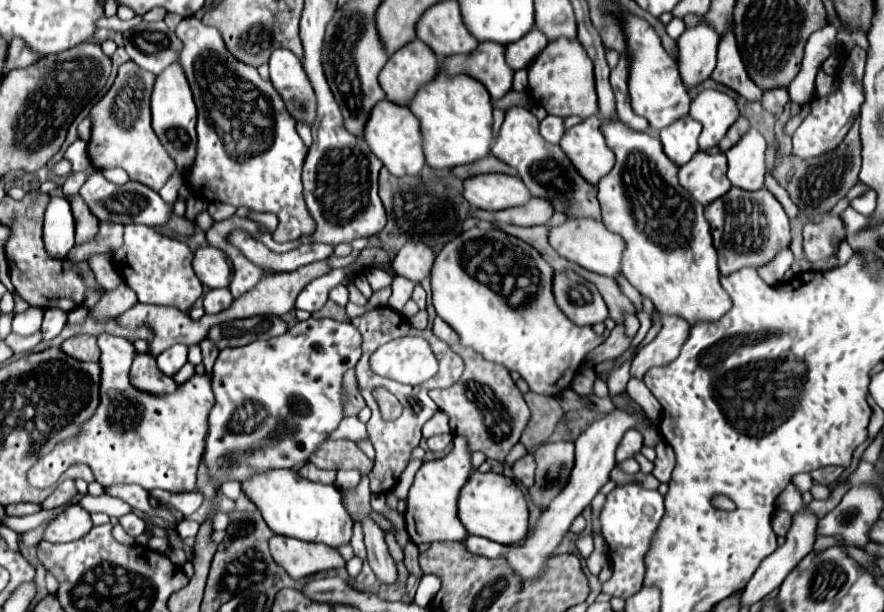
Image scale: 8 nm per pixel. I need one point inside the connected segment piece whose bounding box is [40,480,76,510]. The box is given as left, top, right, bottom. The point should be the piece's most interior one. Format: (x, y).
(64, 491)

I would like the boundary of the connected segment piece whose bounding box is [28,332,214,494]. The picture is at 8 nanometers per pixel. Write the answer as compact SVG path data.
M98 334L102 384L100 406L82 428L78 438L68 438L50 454L38 460L30 470L28 480L36 488L50 488L58 482L64 470L74 464L86 464L96 482L104 488L112 484L138 484L146 490L168 490L174 494L196 490L196 470L204 452L204 438L208 434L208 412L214 406L212 382L208 374L194 374L180 384L176 392L166 396L152 396L134 390L128 382L130 362L136 350L130 340Z

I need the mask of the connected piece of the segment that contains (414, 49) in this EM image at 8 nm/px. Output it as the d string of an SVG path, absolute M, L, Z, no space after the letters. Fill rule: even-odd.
M418 38L410 46L396 50L378 74L378 82L390 102L408 106L420 86L428 84L438 72L436 54Z

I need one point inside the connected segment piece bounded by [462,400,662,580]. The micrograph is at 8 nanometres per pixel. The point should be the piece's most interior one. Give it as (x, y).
(595, 448)

